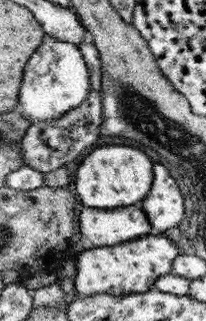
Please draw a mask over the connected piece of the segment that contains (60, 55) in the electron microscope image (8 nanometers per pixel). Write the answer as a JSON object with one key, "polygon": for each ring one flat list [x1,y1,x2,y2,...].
{"polygon":[[46,35,42,50,38,50,38,54,30,58,30,66,26,66,26,82,22,82,20,112,30,120,30,124,57,120,86,101,91,86,89,68,80,48,76,44,59,42,56,38]]}

